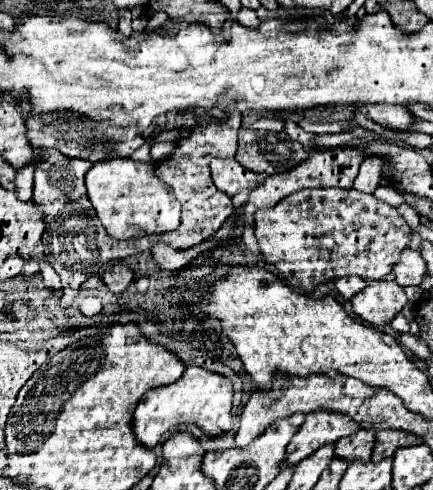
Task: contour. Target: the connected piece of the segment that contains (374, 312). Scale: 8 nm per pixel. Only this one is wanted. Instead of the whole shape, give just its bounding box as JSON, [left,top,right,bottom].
[352,280,406,326]

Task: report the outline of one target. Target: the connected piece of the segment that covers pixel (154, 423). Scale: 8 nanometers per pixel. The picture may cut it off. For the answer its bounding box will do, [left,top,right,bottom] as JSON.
[132,366,232,448]

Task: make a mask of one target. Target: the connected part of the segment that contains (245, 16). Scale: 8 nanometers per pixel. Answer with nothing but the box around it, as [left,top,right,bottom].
[238,8,260,28]

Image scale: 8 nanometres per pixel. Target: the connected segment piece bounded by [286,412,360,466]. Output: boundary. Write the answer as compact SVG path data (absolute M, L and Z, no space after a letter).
M312 412L306 416L298 434L286 448L287 466L294 466L314 454L324 444L334 444L340 438L354 436L358 432L358 424L354 420L346 420L346 416L330 416L330 412Z

